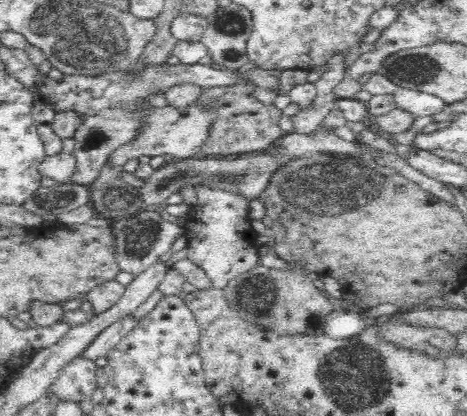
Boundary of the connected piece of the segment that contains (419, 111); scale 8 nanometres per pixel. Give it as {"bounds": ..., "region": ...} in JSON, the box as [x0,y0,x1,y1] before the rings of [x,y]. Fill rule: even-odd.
{"bounds":[394,86,449,118],"region":[[[401,86],[395,90],[394,98],[397,109],[402,109],[415,118],[432,116],[449,107],[440,97]]]}

